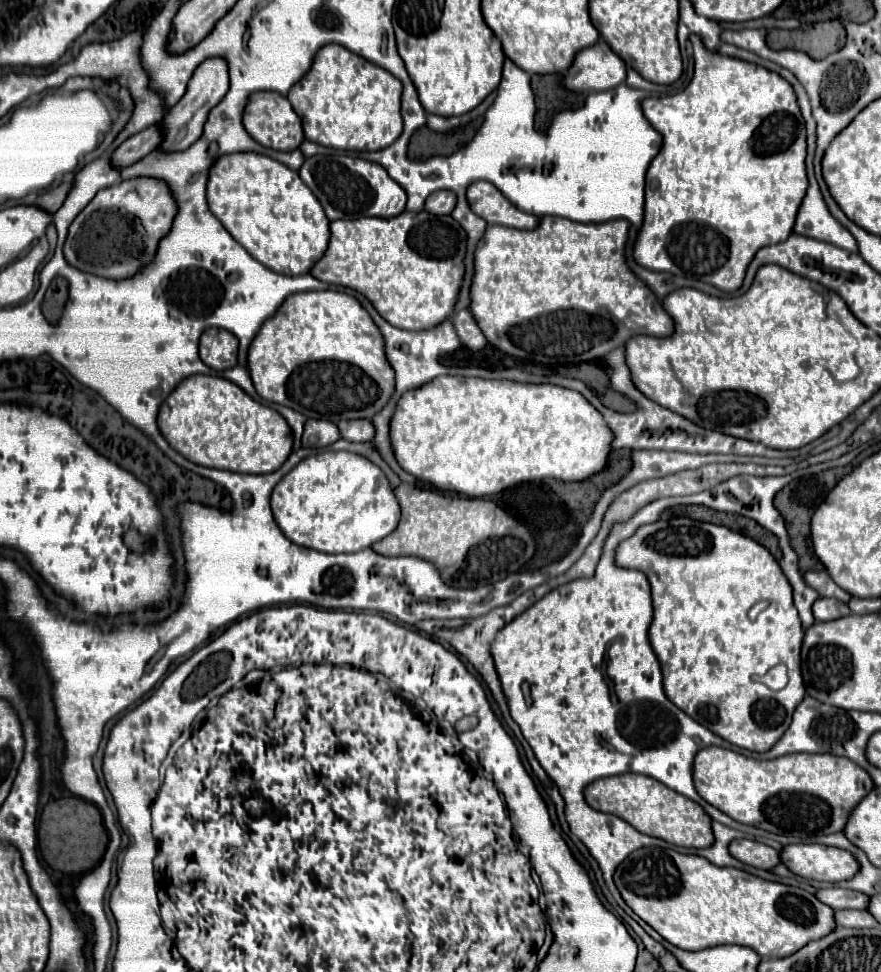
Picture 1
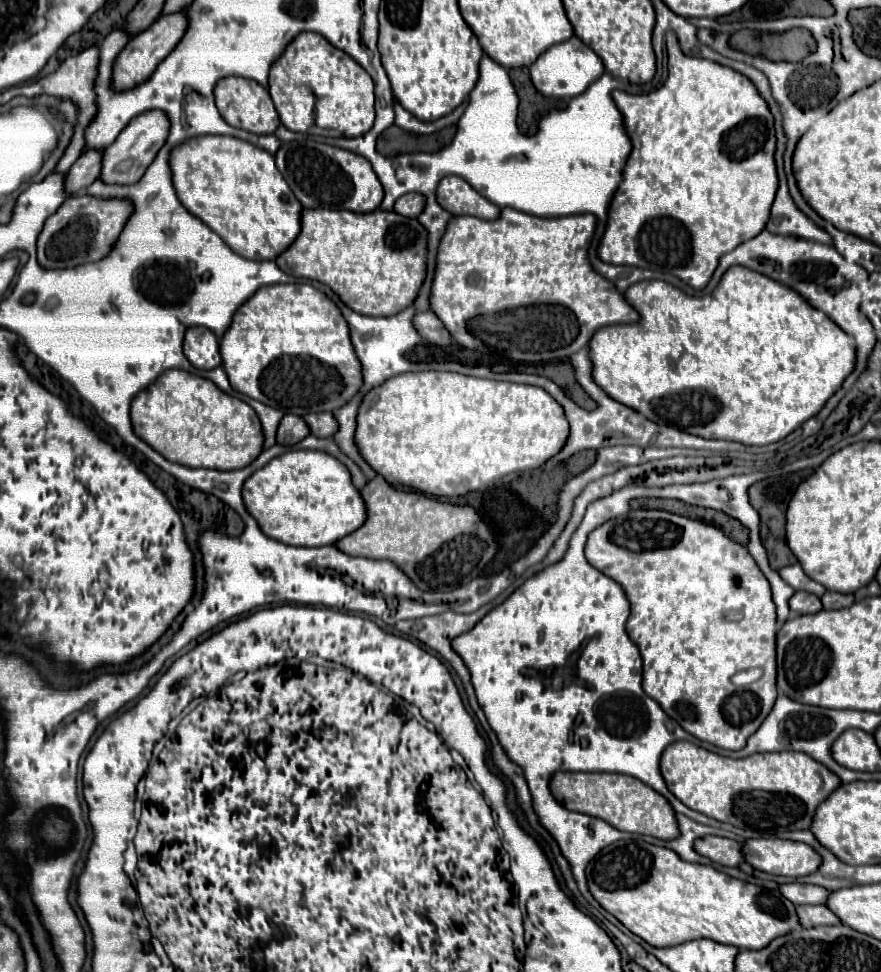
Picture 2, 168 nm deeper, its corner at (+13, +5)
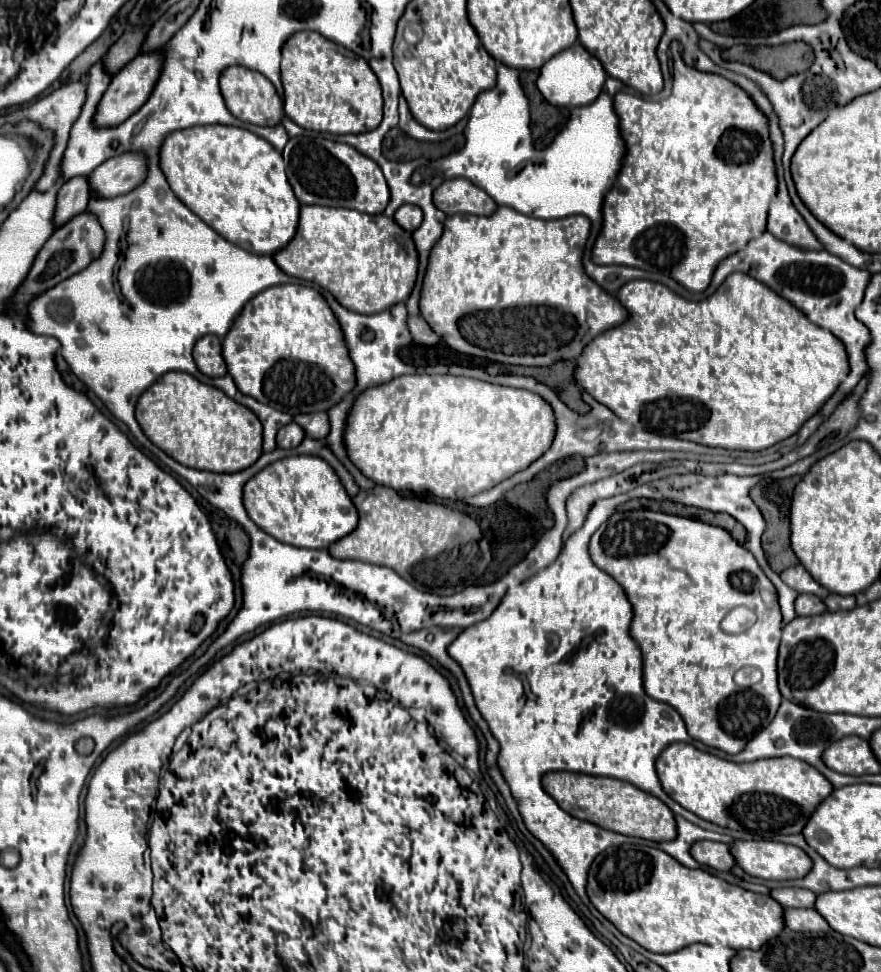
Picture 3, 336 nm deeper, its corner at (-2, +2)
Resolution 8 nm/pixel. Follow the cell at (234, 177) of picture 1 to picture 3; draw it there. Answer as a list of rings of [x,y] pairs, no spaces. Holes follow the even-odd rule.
[[[219,124],[173,132],[161,148],[161,168],[177,198],[243,250],[273,256],[295,238],[301,204],[287,180],[283,156],[257,134]]]

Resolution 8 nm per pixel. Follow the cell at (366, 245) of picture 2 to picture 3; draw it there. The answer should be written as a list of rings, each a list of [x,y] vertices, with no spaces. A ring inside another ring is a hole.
[[[301,206],[299,232],[295,236],[297,238],[293,240],[293,244],[283,248],[283,252],[275,254],[273,260],[285,274],[301,280],[311,280],[321,288],[327,288],[347,310],[363,314],[383,312],[399,302],[407,302],[407,298],[415,288],[419,270],[419,252],[415,248],[411,232],[403,230],[393,218],[387,218],[383,214],[377,216],[361,214],[357,210],[345,210],[345,208]]]

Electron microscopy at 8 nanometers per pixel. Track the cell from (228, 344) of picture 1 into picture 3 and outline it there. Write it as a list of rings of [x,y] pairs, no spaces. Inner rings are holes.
[[[213,334],[203,336],[193,350],[193,358],[197,368],[207,374],[207,376],[225,376],[227,374],[227,364],[221,354],[221,340]]]

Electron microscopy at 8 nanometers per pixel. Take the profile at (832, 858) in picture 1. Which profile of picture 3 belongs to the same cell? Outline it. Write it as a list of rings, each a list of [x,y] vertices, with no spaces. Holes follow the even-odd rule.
[[[737,840],[731,854],[747,874],[765,880],[795,880],[813,868],[807,852],[775,840]]]

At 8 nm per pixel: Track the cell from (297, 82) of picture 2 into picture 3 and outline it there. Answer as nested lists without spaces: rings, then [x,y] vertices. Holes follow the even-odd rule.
[[[295,32],[283,46],[281,82],[285,88],[285,114],[301,128],[327,134],[361,134],[375,130],[383,120],[381,84],[371,66],[345,46],[321,36],[319,32]]]

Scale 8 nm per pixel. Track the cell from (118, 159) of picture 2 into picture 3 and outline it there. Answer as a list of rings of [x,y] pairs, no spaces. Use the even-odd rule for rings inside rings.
[[[123,152],[95,168],[89,182],[97,196],[115,198],[141,186],[147,178],[147,170],[149,160],[143,152]]]

